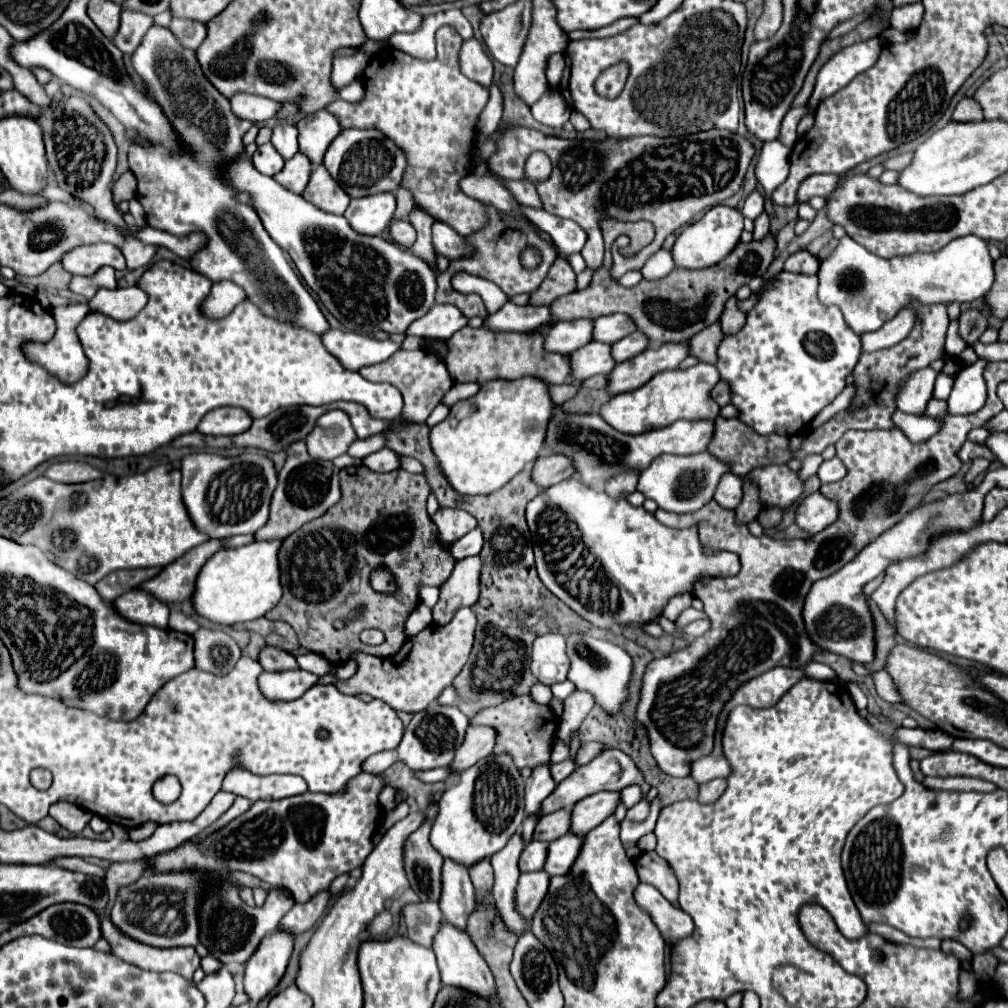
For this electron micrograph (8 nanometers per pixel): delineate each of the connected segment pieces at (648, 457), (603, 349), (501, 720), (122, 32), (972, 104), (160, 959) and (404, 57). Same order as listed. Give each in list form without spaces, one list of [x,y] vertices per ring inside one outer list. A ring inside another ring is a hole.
[[[559,408],[555,410],[545,446],[551,452],[561,452],[569,456],[575,464],[577,474],[585,484],[591,484],[595,480],[609,480],[611,476],[635,468],[643,470],[651,464],[653,458],[661,454],[697,454],[707,450],[709,440],[713,438],[713,424],[715,420],[677,420],[677,424],[669,424],[669,428],[657,428],[653,432],[643,432],[637,436],[621,434],[615,428],[611,428],[601,416],[597,414],[565,414]]]
[[[589,342],[577,352],[571,354],[571,384],[579,386],[581,380],[595,374],[609,374],[615,368],[615,360],[611,356],[611,344]]]
[[[513,696],[505,702],[501,702],[499,706],[493,708],[485,708],[481,710],[471,724],[487,724],[497,728],[497,744],[495,744],[495,754],[497,752],[505,752],[509,756],[513,756],[513,764],[517,764],[517,768],[535,768],[539,764],[547,764],[549,756],[551,756],[551,748],[553,748],[553,736],[559,724],[559,718],[551,712],[549,706],[541,706],[535,704],[531,700],[531,696]]]
[[[123,10],[121,26],[119,26],[117,34],[113,36],[113,44],[123,54],[131,54],[139,46],[141,36],[145,36],[145,32],[151,26],[153,26],[153,16],[145,16],[141,12],[133,12],[133,10]]]
[[[963,98],[953,112],[953,120],[957,120],[957,122],[979,122],[979,120],[983,120],[981,106],[973,98]]]
[[[123,936],[103,938],[109,942],[111,954],[117,958],[153,972],[175,972],[189,982],[193,980],[193,972],[201,962],[195,948],[156,948]]]
[[[443,26],[437,30],[437,58],[433,62],[415,60],[409,54],[395,48],[381,48],[371,56],[371,62],[365,70],[365,98],[359,104],[349,104],[337,98],[327,106],[331,114],[339,118],[341,128],[377,128],[387,138],[391,138],[407,154],[407,170],[403,176],[403,186],[413,192],[415,204],[429,212],[435,220],[451,224],[459,234],[469,236],[487,226],[487,208],[473,198],[465,196],[459,188],[459,182],[473,172],[473,154],[477,150],[477,120],[479,112],[489,100],[489,90],[481,84],[469,80],[459,70],[459,50],[463,38],[455,28]]]

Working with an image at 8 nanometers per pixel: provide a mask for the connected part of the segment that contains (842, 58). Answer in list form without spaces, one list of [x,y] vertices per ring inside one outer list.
[[[873,38],[867,42],[859,42],[853,46],[843,48],[837,52],[819,72],[817,84],[813,90],[813,96],[809,100],[811,108],[817,108],[817,104],[825,98],[829,98],[833,92],[847,86],[857,74],[865,72],[877,62],[877,56],[881,52],[881,40]]]

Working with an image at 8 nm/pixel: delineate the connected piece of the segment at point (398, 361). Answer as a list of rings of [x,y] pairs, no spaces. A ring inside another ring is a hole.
[[[401,348],[389,360],[361,368],[359,374],[367,376],[369,382],[387,382],[401,392],[404,406],[399,420],[405,424],[425,424],[431,410],[441,402],[445,392],[453,386],[453,380],[449,376],[443,360],[437,360],[437,356],[429,356],[429,352],[425,348],[417,348],[417,350]]]

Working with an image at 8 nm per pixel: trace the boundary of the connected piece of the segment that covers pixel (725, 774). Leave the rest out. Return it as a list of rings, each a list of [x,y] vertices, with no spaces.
[[[715,746],[715,750],[709,754],[709,758],[701,758],[693,762],[691,778],[695,778],[699,784],[709,782],[713,778],[729,778],[731,766],[721,750],[721,746]]]

